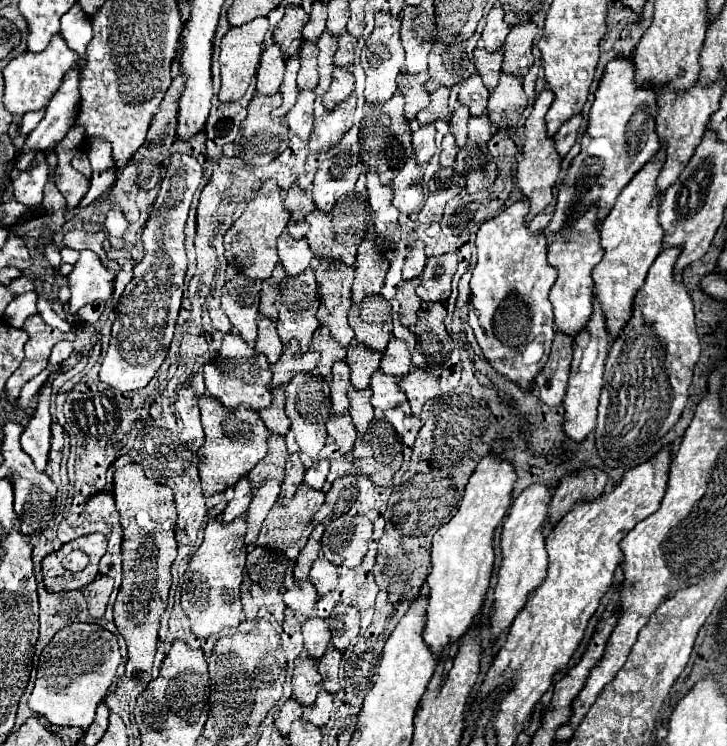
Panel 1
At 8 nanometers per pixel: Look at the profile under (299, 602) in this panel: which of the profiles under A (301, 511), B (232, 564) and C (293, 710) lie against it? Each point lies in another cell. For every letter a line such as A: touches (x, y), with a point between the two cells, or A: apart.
A: apart
B: apart
C: apart

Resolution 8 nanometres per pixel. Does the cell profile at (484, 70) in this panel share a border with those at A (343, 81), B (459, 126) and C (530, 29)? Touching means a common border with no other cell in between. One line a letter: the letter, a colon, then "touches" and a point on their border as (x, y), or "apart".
A: apart
B: apart
C: touches (502, 59)

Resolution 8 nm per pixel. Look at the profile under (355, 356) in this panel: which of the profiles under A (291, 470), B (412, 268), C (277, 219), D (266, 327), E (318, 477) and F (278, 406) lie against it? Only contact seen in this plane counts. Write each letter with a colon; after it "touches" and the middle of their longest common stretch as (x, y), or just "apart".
A: apart
B: apart
C: apart
D: apart
E: apart
F: apart

